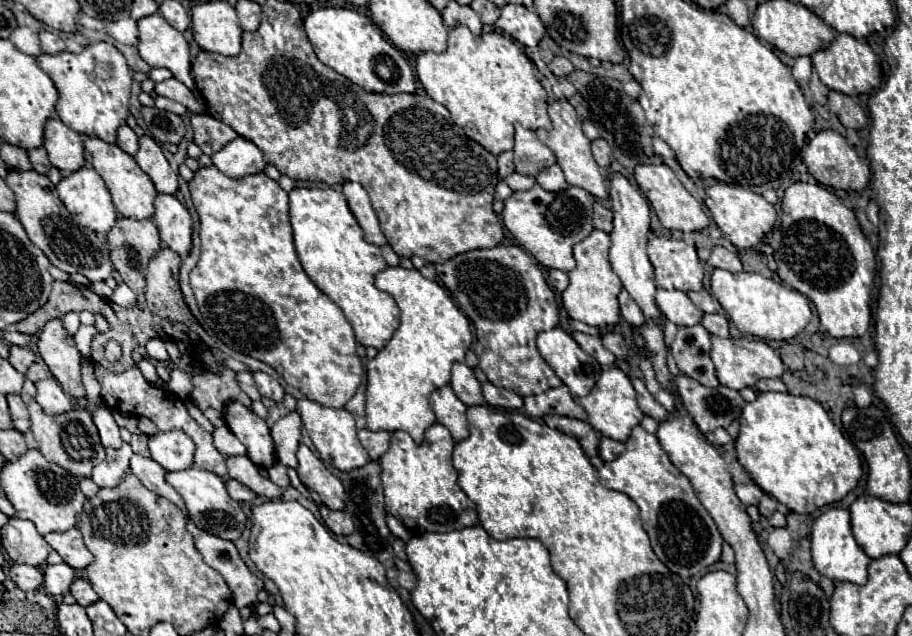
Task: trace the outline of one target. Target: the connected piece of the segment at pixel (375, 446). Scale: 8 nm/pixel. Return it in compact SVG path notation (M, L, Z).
M359 429L359 441L367 449L371 461L377 461L389 449L389 433L387 431L369 431Z

